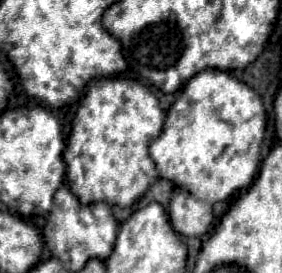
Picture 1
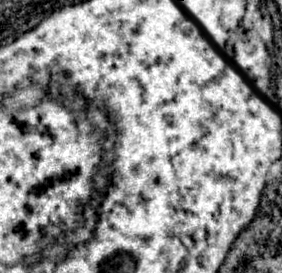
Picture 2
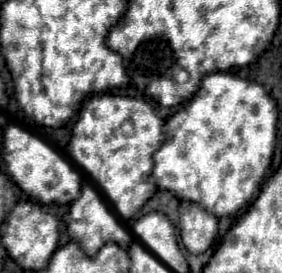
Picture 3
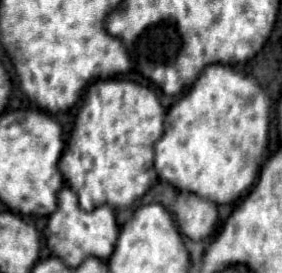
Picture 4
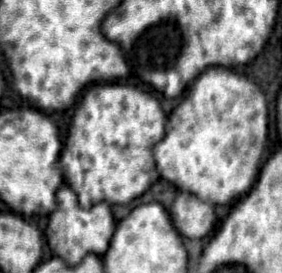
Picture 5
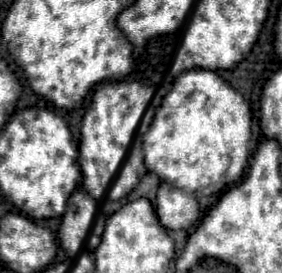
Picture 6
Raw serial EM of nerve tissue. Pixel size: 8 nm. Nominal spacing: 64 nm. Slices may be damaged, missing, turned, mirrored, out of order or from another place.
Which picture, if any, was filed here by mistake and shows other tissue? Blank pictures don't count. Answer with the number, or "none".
2

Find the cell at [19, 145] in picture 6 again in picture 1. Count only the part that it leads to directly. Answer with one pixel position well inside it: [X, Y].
[22, 161]

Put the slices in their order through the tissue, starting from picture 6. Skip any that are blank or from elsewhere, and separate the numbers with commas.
6, 1, 5, 4, 3

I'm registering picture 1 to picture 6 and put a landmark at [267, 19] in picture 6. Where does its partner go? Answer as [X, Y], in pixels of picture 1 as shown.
[277, 20]

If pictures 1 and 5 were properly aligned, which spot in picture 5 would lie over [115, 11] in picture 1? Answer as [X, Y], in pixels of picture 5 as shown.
[113, 15]

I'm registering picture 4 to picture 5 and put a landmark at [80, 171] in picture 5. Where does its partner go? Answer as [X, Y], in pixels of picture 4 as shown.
[81, 171]

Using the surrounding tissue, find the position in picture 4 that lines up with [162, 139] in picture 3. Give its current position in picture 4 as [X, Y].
[164, 129]

